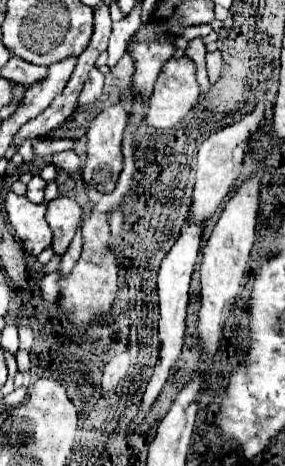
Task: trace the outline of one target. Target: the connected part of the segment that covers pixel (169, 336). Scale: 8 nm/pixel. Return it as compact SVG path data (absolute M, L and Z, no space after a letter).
M184 222L182 232L176 240L176 244L172 246L172 250L166 254L166 258L160 264L158 270L158 298L160 298L160 322L158 322L158 336L160 336L160 358L158 364L154 368L154 374L146 386L146 392L142 396L142 406L140 412L134 418L134 424L140 424L146 416L146 412L152 408L154 400L158 398L166 378L168 378L168 370L172 368L172 364L178 360L180 350L182 350L182 340L184 340L184 330L186 330L186 306L188 306L188 286L190 286L190 276L194 272L194 264L196 264L196 256L200 250L200 242L202 242L202 230L204 226L194 226L194 222Z

